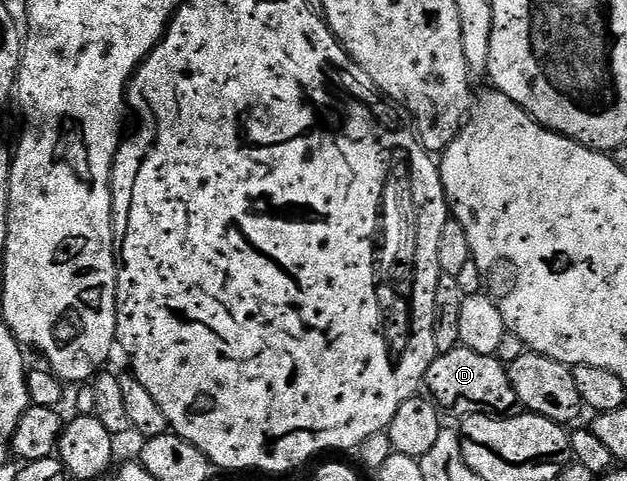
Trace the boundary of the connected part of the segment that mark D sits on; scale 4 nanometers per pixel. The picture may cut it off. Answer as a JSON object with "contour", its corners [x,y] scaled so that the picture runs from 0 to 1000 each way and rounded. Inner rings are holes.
{"contour":[[[724,721],[705,732],[691,748],[679,784],[683,823],[695,834],[705,852],[724,850],[734,863],[750,859],[777,859],[805,863],[823,852],[828,827],[809,759],[797,740],[764,738],[740,721]],[[820,848],[820,850],[818,850]]]}

